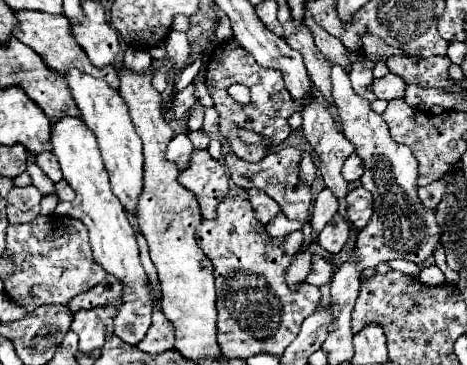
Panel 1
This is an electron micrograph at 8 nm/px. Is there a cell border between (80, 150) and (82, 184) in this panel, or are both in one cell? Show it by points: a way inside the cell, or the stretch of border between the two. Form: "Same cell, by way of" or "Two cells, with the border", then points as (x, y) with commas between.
Same cell, by way of (82, 167)

